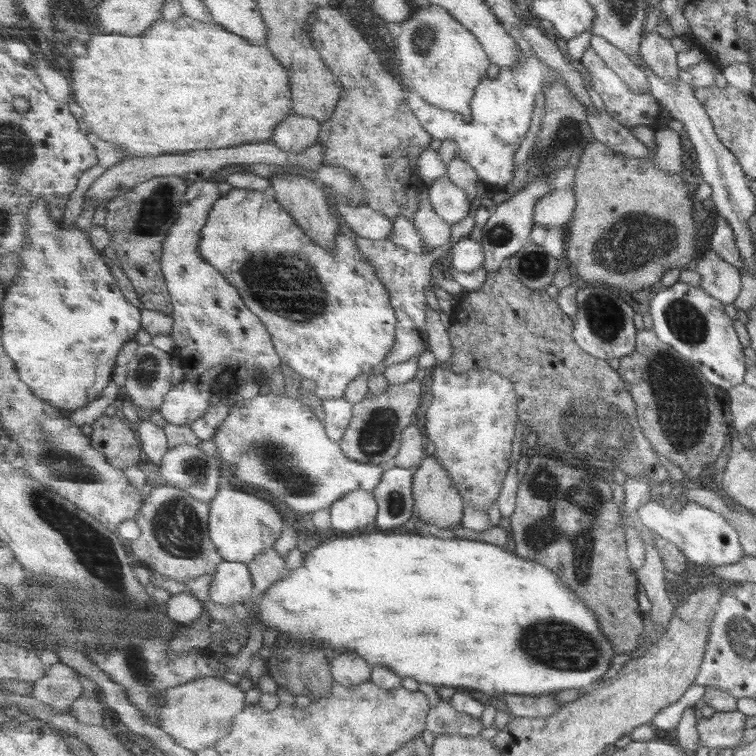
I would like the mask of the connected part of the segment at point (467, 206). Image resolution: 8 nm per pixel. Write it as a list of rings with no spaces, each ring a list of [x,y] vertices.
[[[450,176],[437,180],[428,187],[430,198],[438,214],[452,226],[460,224],[470,216],[472,200],[465,190],[462,190]]]

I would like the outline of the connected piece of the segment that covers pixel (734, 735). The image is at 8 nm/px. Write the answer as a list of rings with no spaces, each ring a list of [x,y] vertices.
[[[738,709],[730,712],[716,711],[709,718],[697,720],[699,744],[709,749],[735,749],[743,740],[745,714]]]

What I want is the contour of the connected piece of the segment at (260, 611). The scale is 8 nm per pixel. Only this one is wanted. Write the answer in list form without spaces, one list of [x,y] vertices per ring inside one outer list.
[[[366,534],[366,538],[336,538],[332,542],[323,542],[316,549],[312,550],[309,554],[305,556],[305,562],[301,568],[290,571],[282,580],[279,580],[270,590],[263,595],[258,595],[255,602],[255,612],[262,621],[264,621],[264,626],[266,627],[276,627],[279,633],[288,635],[292,637],[292,640],[297,642],[315,642],[319,646],[329,646],[330,649],[333,649],[334,652],[357,652],[361,654],[373,667],[380,664],[396,670],[397,673],[406,678],[414,678],[419,683],[427,682],[436,686],[449,686],[455,688],[467,688],[478,690],[484,692],[484,694],[490,695],[493,699],[498,695],[502,694],[522,694],[522,695],[553,695],[558,693],[561,690],[568,690],[568,688],[583,688],[586,692],[593,689],[607,676],[612,675],[612,660],[617,655],[615,651],[615,645],[612,644],[612,641],[606,633],[604,633],[604,628],[600,625],[599,613],[594,612],[586,602],[580,598],[580,595],[570,586],[563,582],[563,579],[559,577],[559,574],[556,574],[556,571],[552,571],[552,568],[544,565],[543,563],[537,562],[532,559],[524,559],[523,556],[516,554],[516,552],[508,552],[506,546],[494,546],[494,544],[489,544],[486,540],[466,540],[466,538],[446,538],[446,534],[439,537],[436,535],[421,535],[418,534]]]

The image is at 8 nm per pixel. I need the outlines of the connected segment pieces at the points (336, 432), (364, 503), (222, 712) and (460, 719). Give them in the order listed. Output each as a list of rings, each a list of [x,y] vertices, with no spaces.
[[[342,397],[322,400],[322,405],[325,410],[325,425],[327,426],[328,434],[336,442],[340,443],[353,421],[355,404],[346,397]]]
[[[358,490],[331,506],[333,528],[342,532],[354,532],[377,523],[379,503],[374,492]]]
[[[206,677],[170,689],[167,694],[167,705],[161,708],[161,727],[176,739],[177,743],[197,752],[204,748],[216,747],[219,742],[232,734],[235,717],[247,709],[246,691],[239,685],[229,683],[226,677]]]
[[[441,698],[428,717],[429,730],[438,734],[461,734],[474,737],[484,732],[484,724],[478,717],[456,710],[453,701]]]

